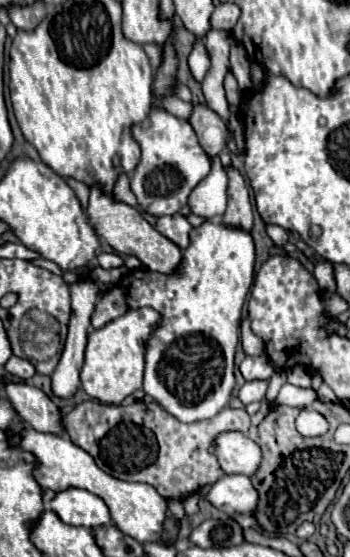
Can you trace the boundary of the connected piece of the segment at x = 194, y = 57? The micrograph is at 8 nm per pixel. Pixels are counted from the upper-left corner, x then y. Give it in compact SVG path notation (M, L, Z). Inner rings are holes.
M202 40L194 42L194 48L192 48L190 56L188 56L188 66L190 66L190 72L192 72L194 80L202 82L208 68L210 68L210 56L208 56L208 50L206 50Z

